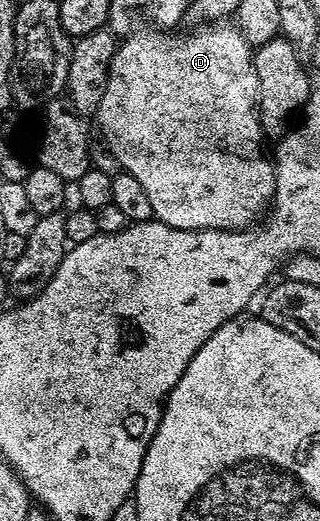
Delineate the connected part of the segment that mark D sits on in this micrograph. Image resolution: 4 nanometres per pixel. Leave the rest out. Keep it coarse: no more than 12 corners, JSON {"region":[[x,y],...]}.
{"region":[[142,30],[95,119],[154,217],[256,225],[277,189],[254,49]]}

